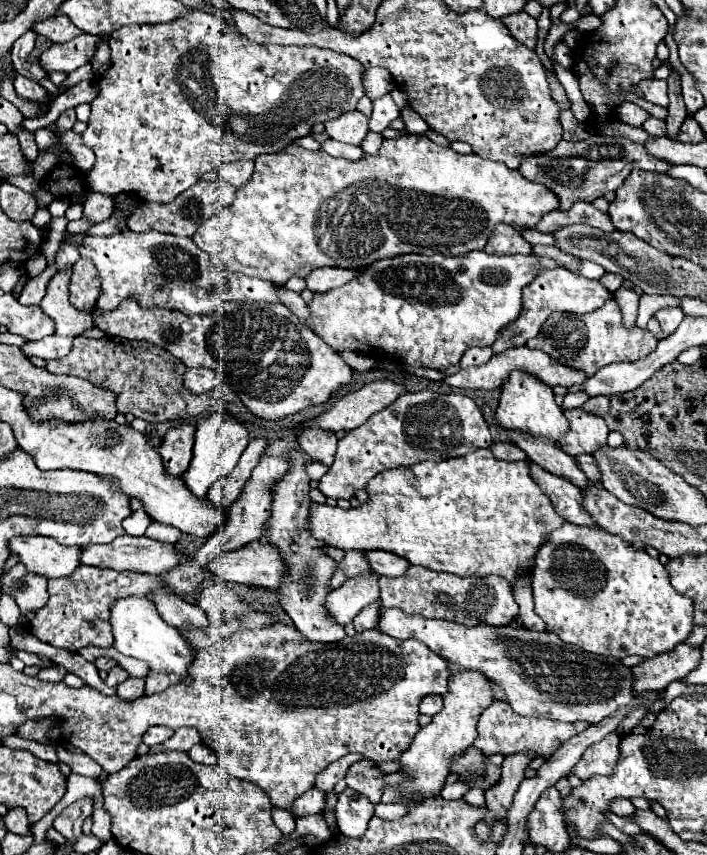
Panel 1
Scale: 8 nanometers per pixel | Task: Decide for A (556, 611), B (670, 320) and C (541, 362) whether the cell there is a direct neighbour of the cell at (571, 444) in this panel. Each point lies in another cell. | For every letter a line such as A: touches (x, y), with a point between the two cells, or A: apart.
A: apart
B: apart
C: apart

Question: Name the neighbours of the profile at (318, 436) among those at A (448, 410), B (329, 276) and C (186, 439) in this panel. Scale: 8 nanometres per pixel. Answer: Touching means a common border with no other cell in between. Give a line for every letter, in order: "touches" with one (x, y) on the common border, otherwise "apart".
A: touches (335, 454)
B: apart
C: apart

